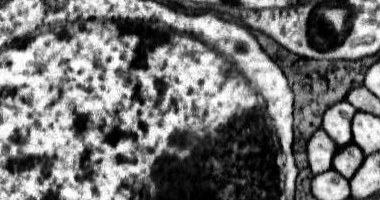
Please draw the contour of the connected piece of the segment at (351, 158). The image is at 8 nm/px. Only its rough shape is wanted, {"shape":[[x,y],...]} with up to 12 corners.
{"shape":[[346,145],[334,155],[332,167],[350,179],[360,169],[364,153]]}

